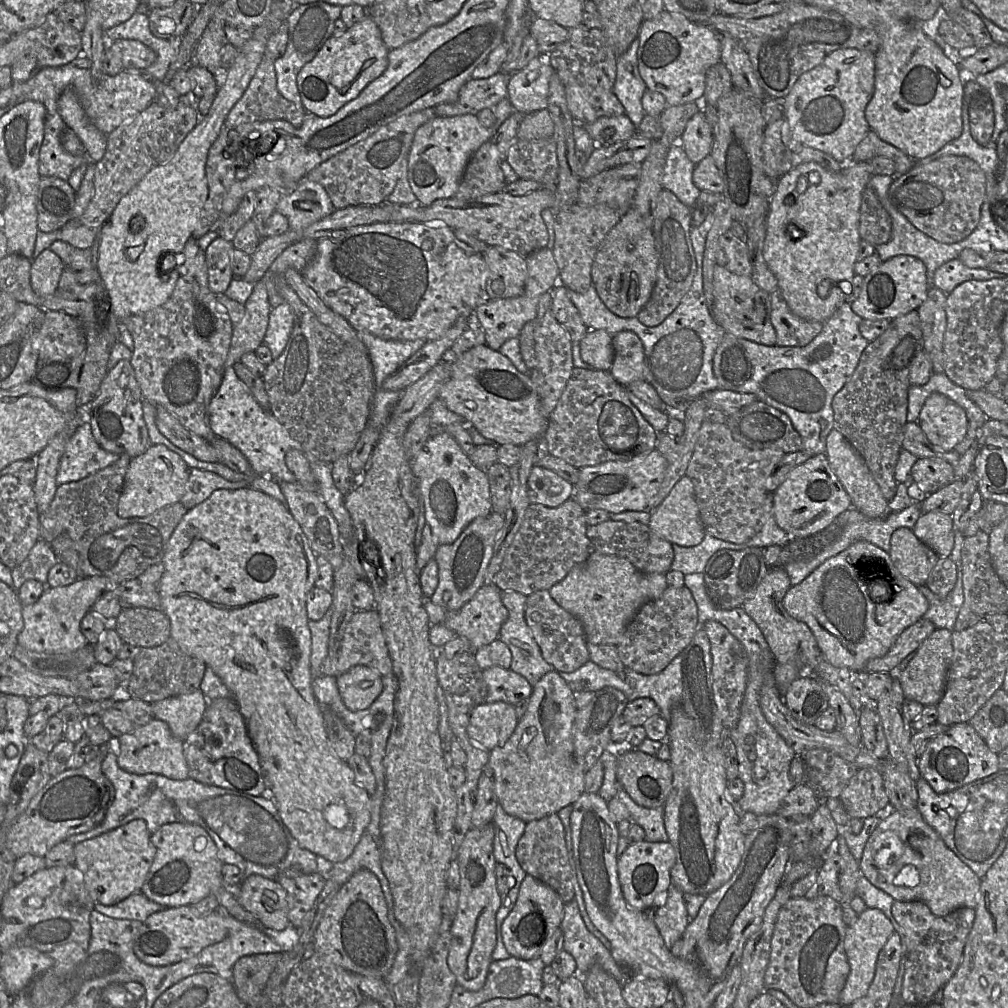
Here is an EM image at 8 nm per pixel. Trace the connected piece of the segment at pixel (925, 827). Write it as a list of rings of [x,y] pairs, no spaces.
[[[917,807],[881,819],[858,863],[862,875],[895,901],[921,901],[938,917],[960,908],[975,910],[978,904],[982,879],[946,846]]]

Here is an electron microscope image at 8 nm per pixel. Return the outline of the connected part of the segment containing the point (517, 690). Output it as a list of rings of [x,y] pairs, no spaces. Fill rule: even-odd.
[[[491,667],[482,671],[486,684],[484,703],[503,701],[513,706],[529,700],[532,686],[522,675],[502,667]]]

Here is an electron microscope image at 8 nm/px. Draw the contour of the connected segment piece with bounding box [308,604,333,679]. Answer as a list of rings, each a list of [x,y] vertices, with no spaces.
[[[332,604],[324,616],[317,621],[309,620],[308,625],[311,632],[311,674],[312,678],[322,676],[321,667],[328,655],[328,641],[330,634],[330,623],[332,618]]]

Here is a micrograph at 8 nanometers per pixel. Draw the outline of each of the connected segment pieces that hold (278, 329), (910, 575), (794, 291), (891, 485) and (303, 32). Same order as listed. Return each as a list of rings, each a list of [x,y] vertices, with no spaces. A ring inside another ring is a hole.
[[[283,302],[269,313],[268,327],[263,344],[269,347],[273,359],[278,358],[284,351],[294,325],[292,307]]]
[[[906,527],[893,532],[889,554],[898,571],[916,586],[926,585],[939,558],[915,536],[912,529]]]
[[[869,161],[841,163],[841,170],[833,172],[816,162],[799,164],[783,173],[775,184],[767,216],[764,258],[777,279],[778,287],[790,310],[798,317],[825,323],[846,301],[842,281],[851,282],[860,246],[860,206],[862,193],[873,175]],[[801,176],[807,177],[807,189],[798,194],[796,186]]]
[[[913,310],[905,315],[898,316],[890,321],[888,329],[877,339],[869,342],[867,347],[861,354],[859,363],[853,372],[849,381],[843,386],[843,388],[834,396],[832,400],[832,408],[834,413],[834,426],[833,429],[839,431],[847,441],[859,452],[864,458],[866,465],[868,466],[871,475],[878,484],[883,496],[887,501],[894,498],[898,482],[895,480],[895,467],[899,458],[899,454],[902,448],[903,441],[903,427],[907,423],[907,408],[908,408],[908,390],[911,386],[909,382],[909,372],[913,359],[923,349],[923,333],[921,329],[921,323],[917,310]]]
[[[314,1],[296,5],[287,18],[287,47],[285,53],[274,61],[274,67],[278,91],[298,108],[304,106],[297,87],[297,75],[303,66],[315,57],[325,41],[333,35],[334,23],[341,17],[342,7],[324,1]]]

